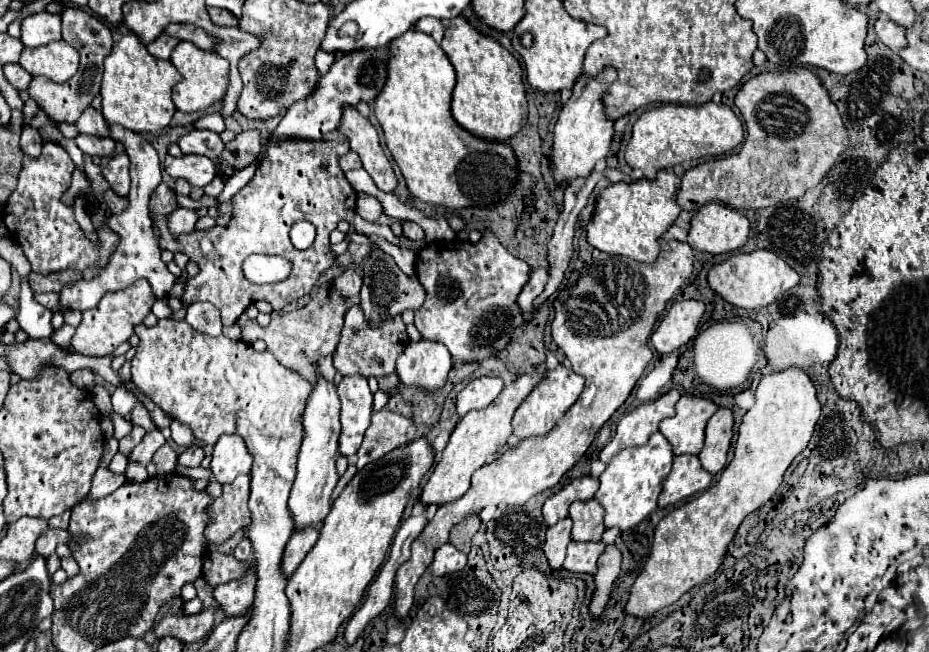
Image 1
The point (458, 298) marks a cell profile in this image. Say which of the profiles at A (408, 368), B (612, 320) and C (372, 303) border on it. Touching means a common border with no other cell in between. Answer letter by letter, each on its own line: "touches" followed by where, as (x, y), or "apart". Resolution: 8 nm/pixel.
A: touches (441, 345)
B: apart
C: touches (424, 290)

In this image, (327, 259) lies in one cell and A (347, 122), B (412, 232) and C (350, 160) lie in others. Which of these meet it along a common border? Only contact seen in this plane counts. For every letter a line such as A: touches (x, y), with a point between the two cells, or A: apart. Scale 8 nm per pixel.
A: touches (348, 143)
B: touches (412, 240)
C: touches (340, 159)

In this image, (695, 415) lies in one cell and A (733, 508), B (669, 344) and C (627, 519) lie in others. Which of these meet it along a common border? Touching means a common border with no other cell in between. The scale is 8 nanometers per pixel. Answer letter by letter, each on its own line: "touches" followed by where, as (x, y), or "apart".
A: apart
B: apart
C: touches (668, 441)

